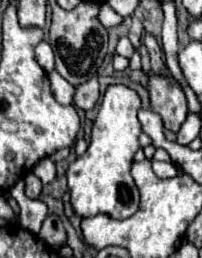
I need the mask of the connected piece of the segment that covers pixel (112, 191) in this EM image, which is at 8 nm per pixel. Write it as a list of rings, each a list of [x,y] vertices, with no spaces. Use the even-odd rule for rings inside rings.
[[[111,84],[101,100],[97,118],[91,130],[91,142],[83,156],[69,164],[67,180],[71,192],[71,204],[77,216],[87,218],[99,212],[113,218],[129,218],[139,208],[139,192],[131,178],[133,154],[139,150],[141,124],[137,112],[141,108],[139,94],[123,84]]]

